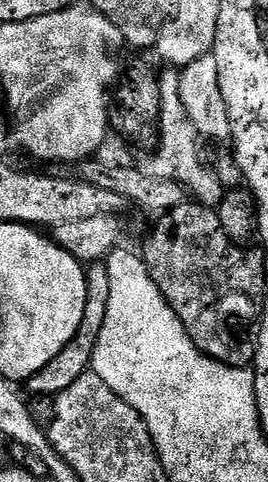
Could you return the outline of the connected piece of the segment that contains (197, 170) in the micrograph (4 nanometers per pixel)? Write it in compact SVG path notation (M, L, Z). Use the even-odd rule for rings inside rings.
M162 71L159 76L161 82L161 126L159 139L155 144L157 153L153 156L151 171L159 178L171 178L175 182L179 182L196 203L216 209L225 198L227 190L215 177L214 172L199 158L197 149L199 137L187 114L187 106L183 106L183 98L179 96L180 71L165 71L169 72Z

